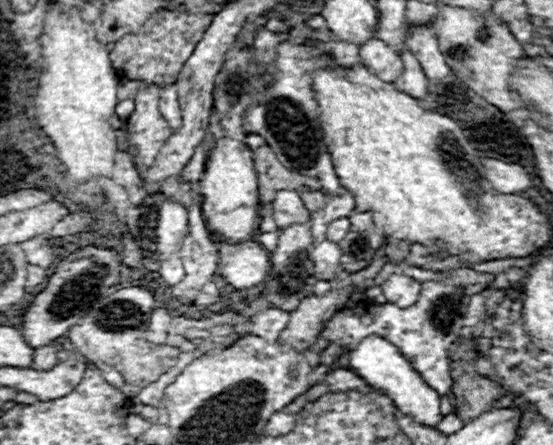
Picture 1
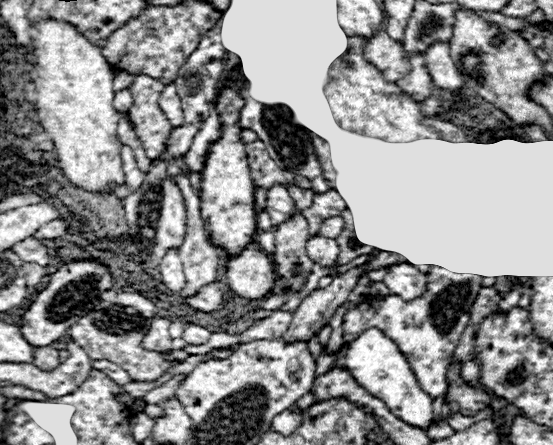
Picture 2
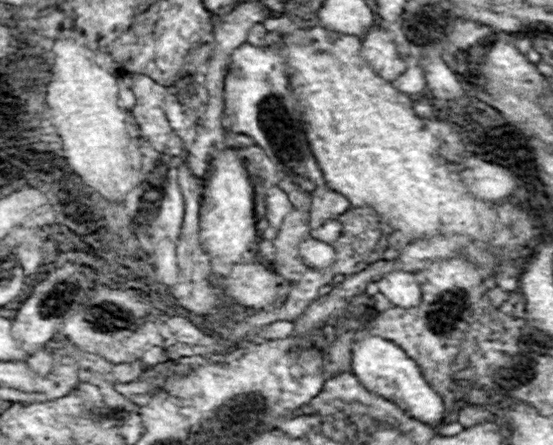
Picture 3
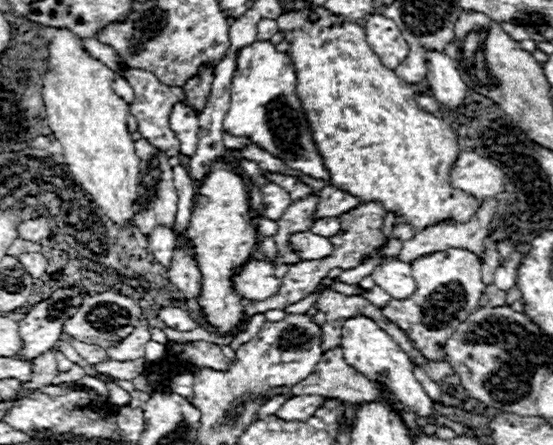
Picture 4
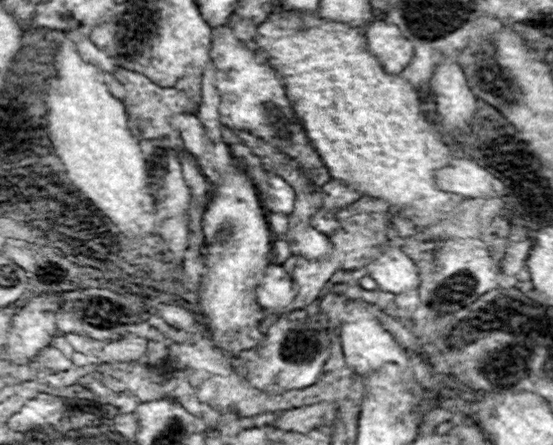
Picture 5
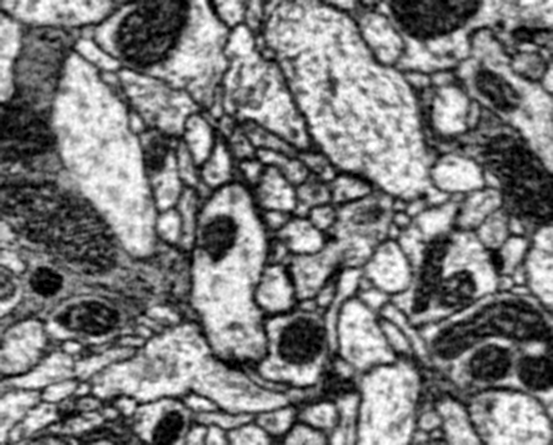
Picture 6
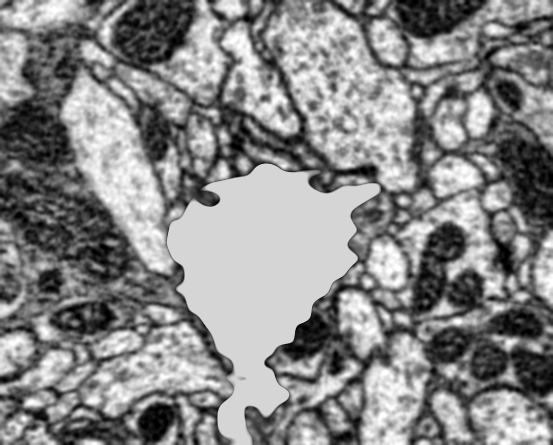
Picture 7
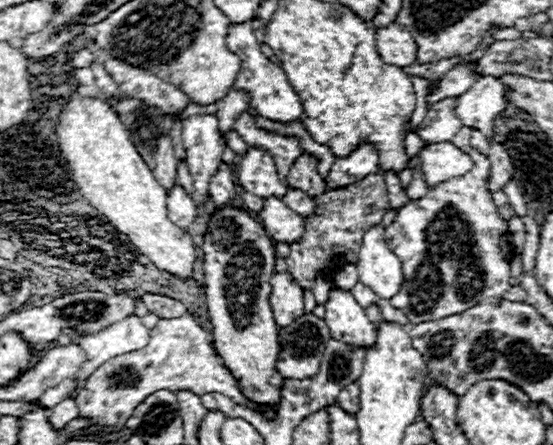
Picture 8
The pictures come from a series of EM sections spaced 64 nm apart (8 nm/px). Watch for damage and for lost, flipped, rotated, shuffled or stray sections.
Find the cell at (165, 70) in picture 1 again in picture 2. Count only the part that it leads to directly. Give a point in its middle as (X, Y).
(156, 45)

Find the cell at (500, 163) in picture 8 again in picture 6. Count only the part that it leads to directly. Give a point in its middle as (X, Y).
(479, 205)

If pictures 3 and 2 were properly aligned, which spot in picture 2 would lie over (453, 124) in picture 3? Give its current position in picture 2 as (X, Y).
(459, 125)

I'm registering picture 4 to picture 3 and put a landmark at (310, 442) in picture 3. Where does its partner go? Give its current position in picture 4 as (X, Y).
(300, 424)

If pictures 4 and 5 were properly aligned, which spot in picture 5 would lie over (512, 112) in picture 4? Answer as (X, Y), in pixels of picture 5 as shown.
(515, 121)

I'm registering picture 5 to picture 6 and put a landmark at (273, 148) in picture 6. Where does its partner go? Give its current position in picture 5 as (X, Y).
(271, 149)

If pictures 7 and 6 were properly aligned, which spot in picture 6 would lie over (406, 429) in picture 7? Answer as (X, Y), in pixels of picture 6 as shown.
(403, 426)

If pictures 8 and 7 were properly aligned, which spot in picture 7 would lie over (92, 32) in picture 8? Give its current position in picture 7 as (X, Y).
(98, 27)

